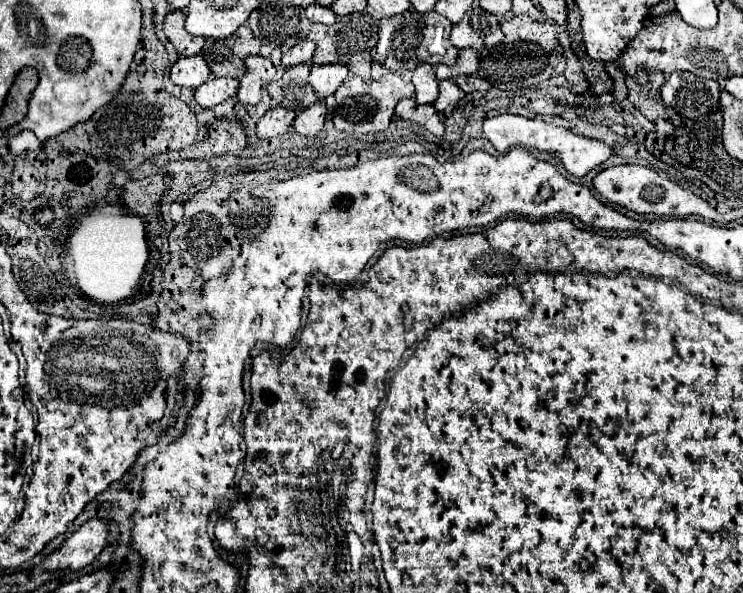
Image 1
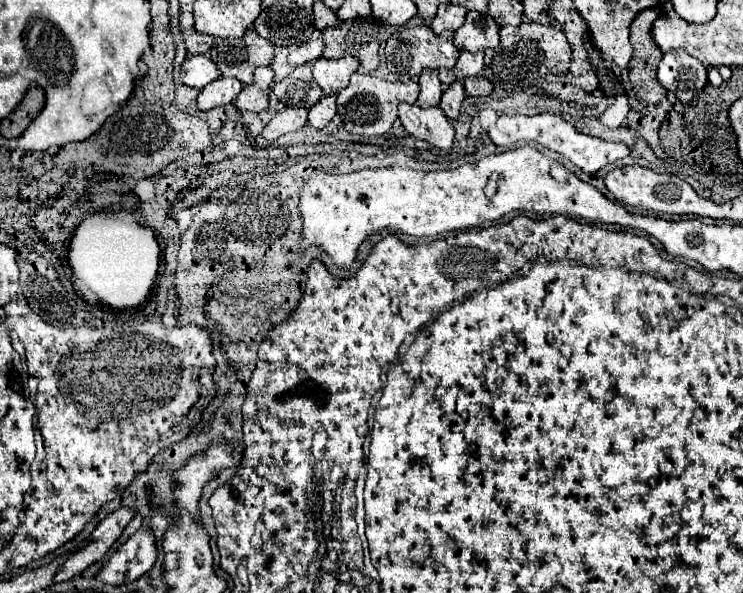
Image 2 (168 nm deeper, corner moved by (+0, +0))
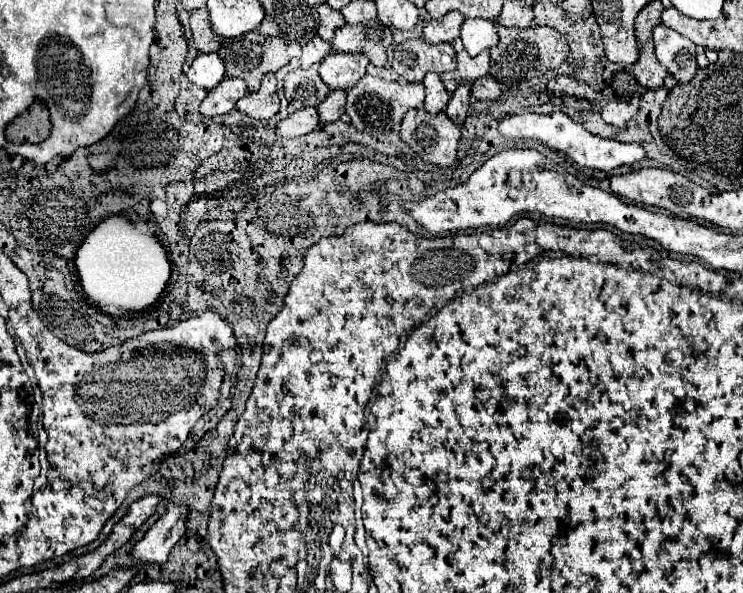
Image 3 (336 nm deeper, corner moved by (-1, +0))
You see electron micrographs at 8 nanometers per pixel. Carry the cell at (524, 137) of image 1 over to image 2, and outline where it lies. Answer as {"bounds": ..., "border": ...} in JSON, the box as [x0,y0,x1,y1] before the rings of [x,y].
{"bounds":[488,114,630,174],"border":[[[538,114],[538,116],[500,116],[498,122],[488,128],[488,136],[494,144],[498,146],[510,146],[514,142],[536,142],[544,148],[550,148],[558,154],[562,154],[564,158],[568,158],[574,166],[578,166],[580,170],[594,174],[600,168],[604,168],[606,164],[612,164],[624,156],[630,154],[628,146],[622,142],[606,142],[600,138],[592,138],[586,136],[582,132],[578,132],[572,124],[568,124],[564,118],[554,116],[554,114]]]}

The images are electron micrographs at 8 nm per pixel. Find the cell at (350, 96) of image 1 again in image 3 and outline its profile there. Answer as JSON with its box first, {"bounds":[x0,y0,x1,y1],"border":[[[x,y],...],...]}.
{"bounds":[347,74,425,134],"border":[[[365,74],[349,92],[347,92],[347,116],[351,118],[351,124],[367,134],[383,134],[389,132],[395,124],[399,124],[409,108],[423,108],[425,92],[421,82],[413,84],[399,84],[399,82],[387,82],[377,76]]]}

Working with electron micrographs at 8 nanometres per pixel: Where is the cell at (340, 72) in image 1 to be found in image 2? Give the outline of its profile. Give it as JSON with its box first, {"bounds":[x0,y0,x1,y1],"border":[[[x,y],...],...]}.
{"bounds":[314,56,358,94],"border":[[[344,56],[340,60],[314,60],[314,80],[324,90],[324,94],[338,94],[350,82],[350,76],[358,70],[358,60],[354,56]]]}

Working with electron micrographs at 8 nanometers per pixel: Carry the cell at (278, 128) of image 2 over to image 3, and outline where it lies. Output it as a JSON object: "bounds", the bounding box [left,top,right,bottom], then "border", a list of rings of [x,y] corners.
{"bounds":[277,108,319,138],"border":[[[301,108],[277,124],[277,134],[283,138],[297,138],[313,132],[319,124],[317,108]]]}

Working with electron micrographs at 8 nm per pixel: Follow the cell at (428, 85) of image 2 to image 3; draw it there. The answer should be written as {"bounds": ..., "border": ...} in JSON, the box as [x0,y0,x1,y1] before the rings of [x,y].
{"bounds":[423,72,451,114],"border":[[[429,72],[423,80],[423,86],[425,86],[425,110],[429,114],[437,114],[437,112],[443,112],[447,108],[447,102],[451,98],[451,94],[445,90],[439,74],[435,72]]]}

